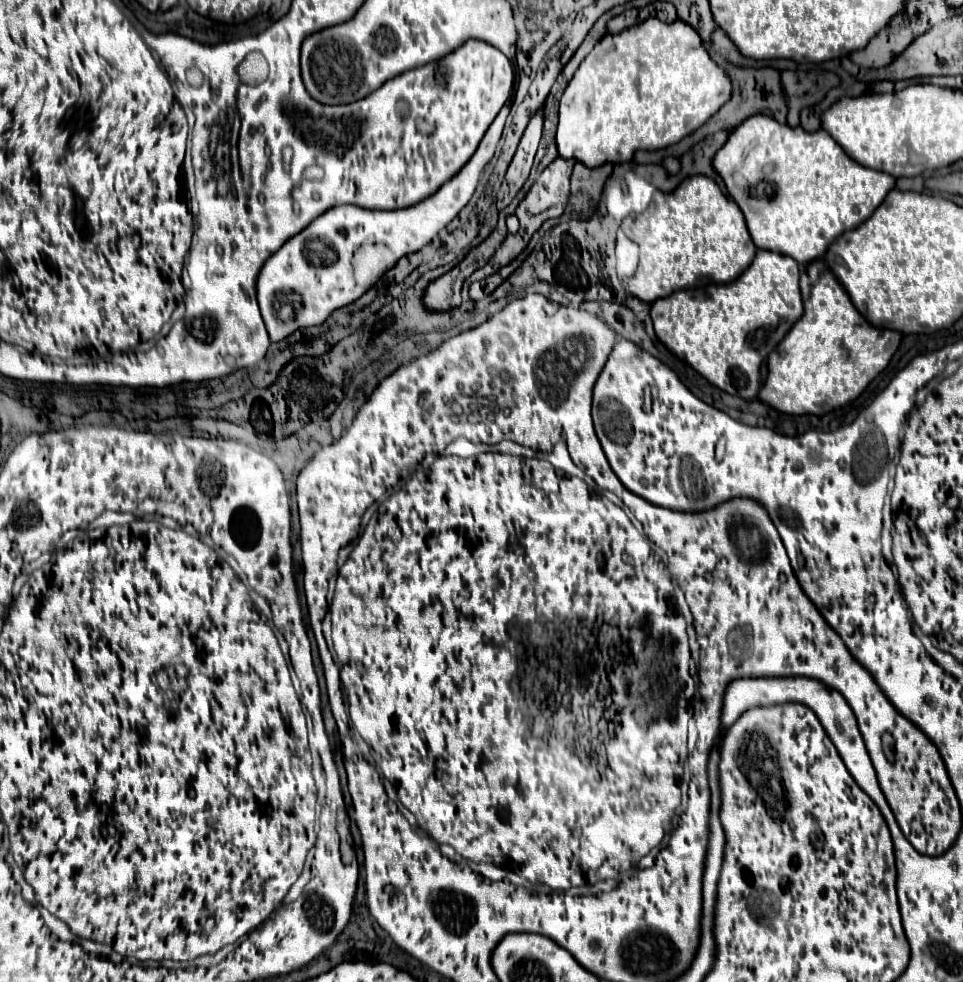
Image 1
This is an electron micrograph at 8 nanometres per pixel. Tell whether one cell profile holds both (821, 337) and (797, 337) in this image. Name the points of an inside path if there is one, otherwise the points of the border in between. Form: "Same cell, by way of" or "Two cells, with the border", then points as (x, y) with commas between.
Same cell, by way of (815, 330)

